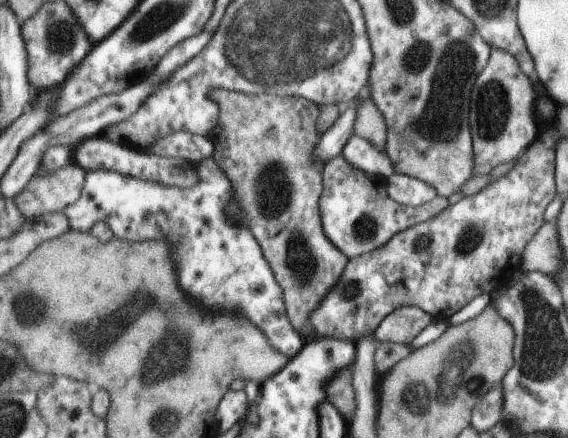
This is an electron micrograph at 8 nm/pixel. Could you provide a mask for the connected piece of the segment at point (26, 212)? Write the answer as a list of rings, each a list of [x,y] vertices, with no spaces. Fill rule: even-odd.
[[[75,161],[55,170],[47,176],[41,165],[33,178],[17,196],[17,204],[23,216],[29,220],[42,214],[53,214],[65,210],[81,194],[85,184],[85,170]]]

